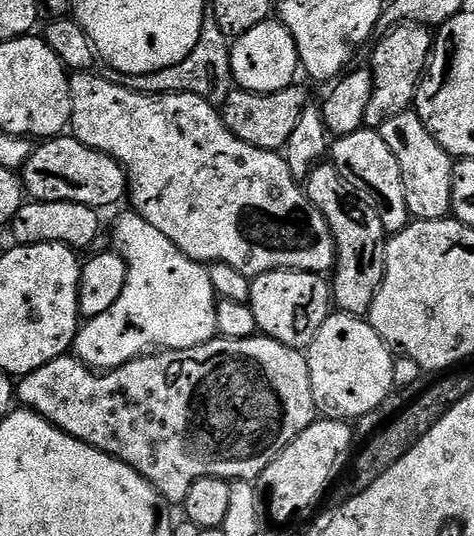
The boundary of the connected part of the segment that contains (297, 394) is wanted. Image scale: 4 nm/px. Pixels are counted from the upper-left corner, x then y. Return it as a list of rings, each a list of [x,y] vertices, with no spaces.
[[[216,336],[210,342],[185,348],[184,350],[161,350],[148,352],[138,358],[121,364],[116,370],[96,372],[85,365],[80,358],[64,356],[49,360],[41,368],[22,375],[17,382],[17,402],[20,407],[33,410],[45,420],[52,422],[59,430],[63,430],[69,436],[129,464],[145,480],[153,484],[153,488],[163,497],[164,503],[182,504],[185,496],[189,496],[189,488],[197,484],[202,478],[225,478],[228,480],[258,480],[261,472],[269,468],[269,464],[286,446],[305,428],[309,428],[317,420],[315,401],[313,400],[313,384],[309,380],[309,364],[307,355],[303,350],[295,350],[291,346],[281,344],[277,340],[266,336],[254,338],[225,338]]]

